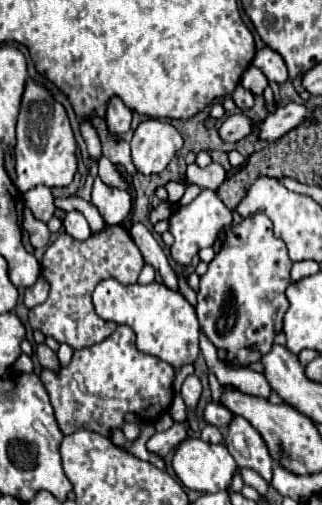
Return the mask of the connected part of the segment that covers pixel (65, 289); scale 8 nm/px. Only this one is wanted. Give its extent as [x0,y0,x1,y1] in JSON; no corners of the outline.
[30,225,144,349]

